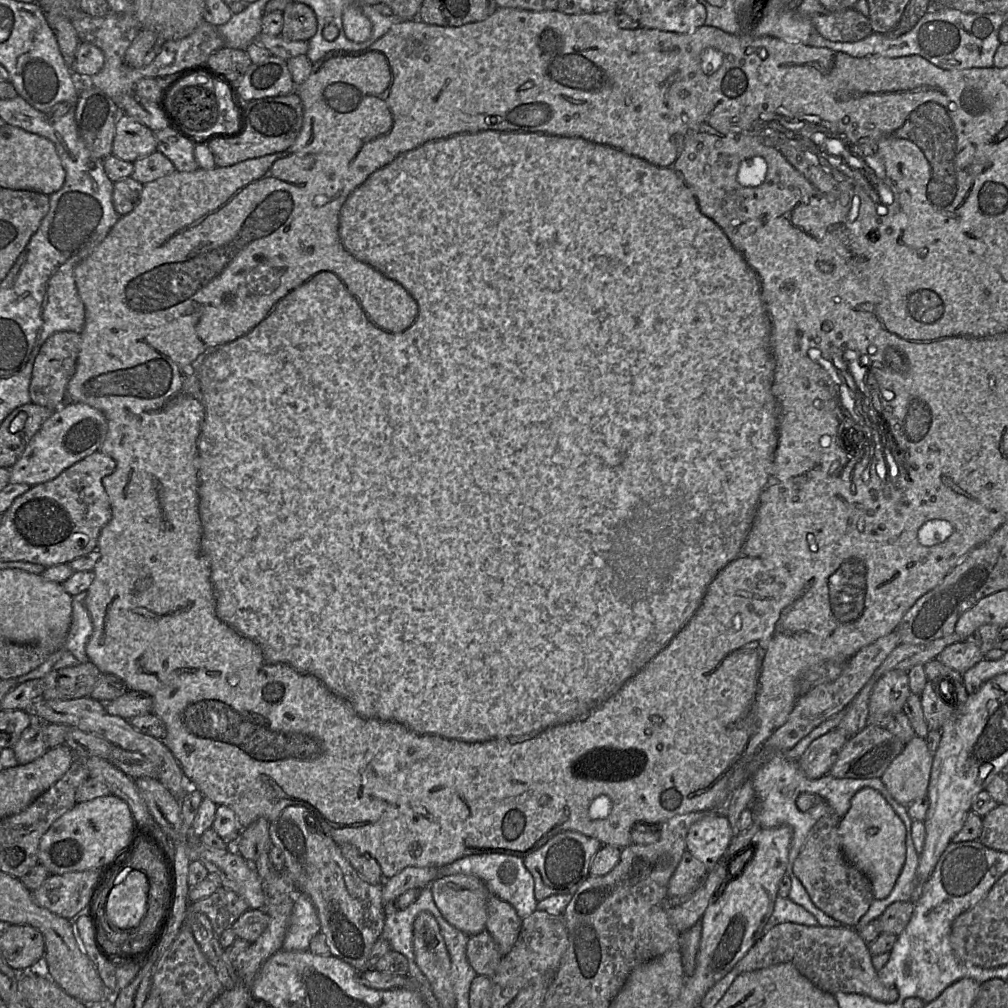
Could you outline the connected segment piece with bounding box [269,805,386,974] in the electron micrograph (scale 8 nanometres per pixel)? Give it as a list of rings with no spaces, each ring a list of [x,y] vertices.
[[[303,805],[286,807],[280,816],[269,822],[272,844],[281,849],[285,870],[299,893],[308,895],[320,921],[330,954],[350,964],[360,974],[367,971],[367,961],[386,918],[382,903],[382,885],[363,880],[342,855],[337,843],[324,833],[315,815]]]

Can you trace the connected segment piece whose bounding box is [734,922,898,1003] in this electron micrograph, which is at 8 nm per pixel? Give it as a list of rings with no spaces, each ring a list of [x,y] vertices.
[[[784,922],[763,934],[734,968],[745,973],[790,962],[815,986],[833,995],[837,992],[856,993],[893,1003],[898,998],[898,991],[885,986],[878,978],[868,945],[854,928],[847,926],[807,926]]]

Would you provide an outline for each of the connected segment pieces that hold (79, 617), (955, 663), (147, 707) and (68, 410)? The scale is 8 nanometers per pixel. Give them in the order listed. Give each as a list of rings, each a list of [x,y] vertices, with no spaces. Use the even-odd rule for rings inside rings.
[[[73,599],[72,606],[72,622],[64,648],[80,663],[87,663],[90,661],[86,653],[86,645],[93,631],[93,623],[84,602]]]
[[[967,639],[948,645],[936,659],[963,674],[982,660],[983,654],[973,639]]]
[[[129,690],[122,696],[104,703],[107,713],[129,720],[153,712],[153,697],[144,691]]]
[[[67,403],[53,410],[10,468],[10,483],[35,486],[50,481],[64,470],[99,451],[107,432],[107,419],[98,409],[83,403]]]

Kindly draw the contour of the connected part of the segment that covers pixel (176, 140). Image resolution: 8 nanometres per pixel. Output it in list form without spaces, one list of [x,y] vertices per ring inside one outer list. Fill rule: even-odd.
[[[170,128],[153,131],[156,137],[156,150],[165,155],[177,171],[191,172],[197,170],[194,146],[178,132]]]

